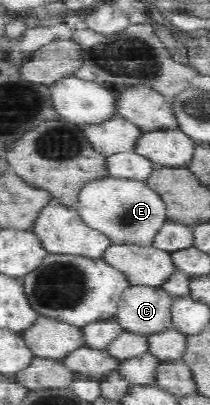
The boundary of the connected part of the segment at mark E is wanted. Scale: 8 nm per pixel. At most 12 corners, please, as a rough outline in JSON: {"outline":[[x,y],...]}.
{"outline":[[107,177],[74,203],[113,244],[150,246],[169,220],[146,182]]}

